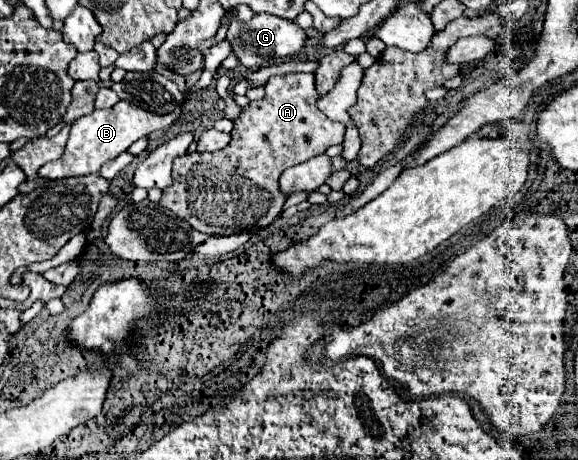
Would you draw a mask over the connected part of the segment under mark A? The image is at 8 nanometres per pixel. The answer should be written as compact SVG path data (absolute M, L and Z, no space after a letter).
M287 74L273 76L265 84L265 98L251 102L249 108L241 112L241 116L233 122L231 142L225 150L219 152L191 152L173 160L173 182L163 190L161 204L175 212L179 218L189 222L195 230L205 234L227 236L235 232L247 232L251 228L265 228L279 214L287 196L277 188L277 180L283 170L301 164L309 158L323 154L329 146L341 144L345 136L345 124L329 120L317 108L317 90L313 84L313 74Z

